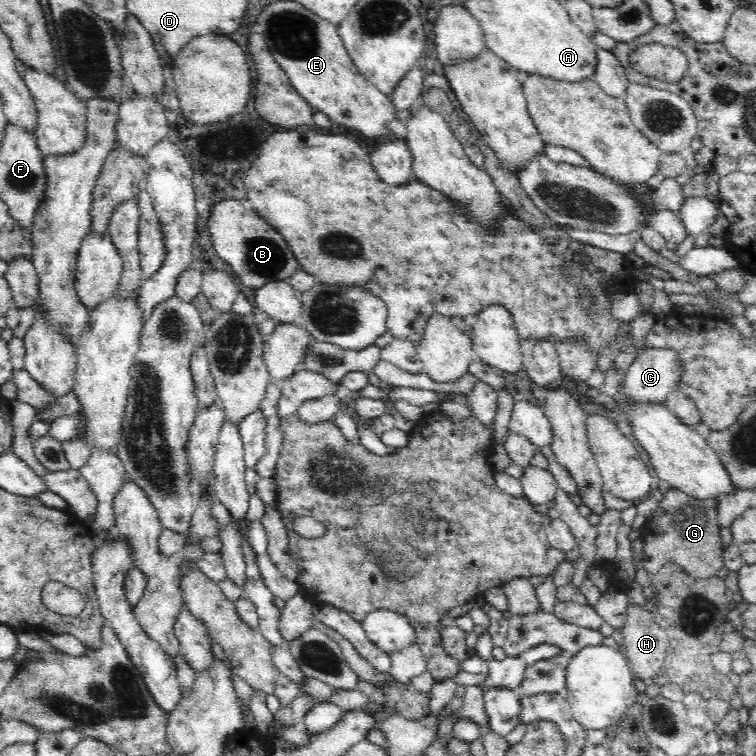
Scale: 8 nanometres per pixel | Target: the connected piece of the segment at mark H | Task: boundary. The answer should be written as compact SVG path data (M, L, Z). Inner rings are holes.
M630 605L622 626L623 653L635 678L653 678L662 668L669 650L669 634L646 608Z

